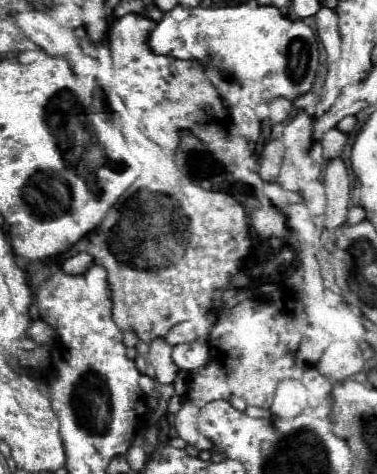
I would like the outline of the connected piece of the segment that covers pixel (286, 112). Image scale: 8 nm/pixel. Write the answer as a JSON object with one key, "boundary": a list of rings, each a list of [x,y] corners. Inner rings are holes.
{"boundary":[[[273,98],[269,102],[269,120],[271,124],[281,124],[287,122],[293,114],[293,106],[287,98]]]}

